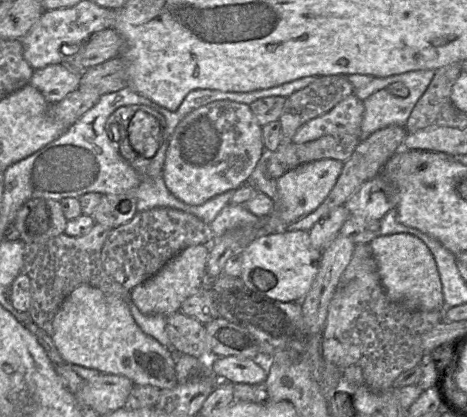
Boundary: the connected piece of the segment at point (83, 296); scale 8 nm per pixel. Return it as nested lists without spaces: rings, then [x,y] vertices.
[[[80,285],[64,299],[53,318],[52,339],[61,357],[69,365],[75,364],[105,374],[124,376],[134,385],[150,385],[160,390],[171,389],[178,384],[173,355],[140,329],[129,310],[129,301],[106,294],[96,287]]]

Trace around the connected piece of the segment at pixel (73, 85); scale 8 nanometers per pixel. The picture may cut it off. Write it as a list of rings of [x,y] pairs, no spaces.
[[[51,64],[34,70],[29,84],[38,89],[48,103],[55,103],[76,91],[80,87],[80,79],[81,74],[65,65]]]

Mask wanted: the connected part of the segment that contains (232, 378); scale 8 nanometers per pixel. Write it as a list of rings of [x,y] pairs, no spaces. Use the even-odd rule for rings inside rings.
[[[211,355],[211,369],[220,381],[261,385],[268,374],[253,359]]]

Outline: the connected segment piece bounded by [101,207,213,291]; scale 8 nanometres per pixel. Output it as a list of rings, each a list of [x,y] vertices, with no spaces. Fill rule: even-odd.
[[[158,207],[137,212],[131,221],[114,228],[104,243],[101,260],[106,273],[131,291],[134,287],[159,272],[182,250],[200,244],[210,247],[212,241],[213,234],[209,224],[204,223],[195,215],[173,208]]]

